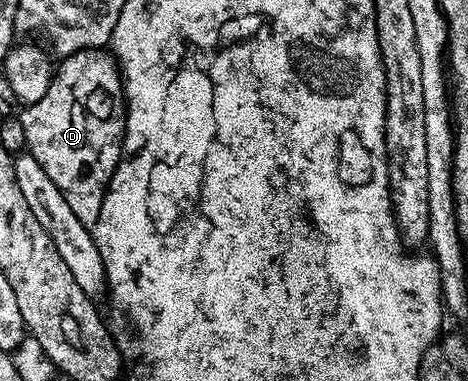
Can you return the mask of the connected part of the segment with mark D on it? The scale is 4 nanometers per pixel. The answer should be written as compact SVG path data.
M102 48L76 51L58 63L50 79L48 92L44 92L40 100L29 103L25 107L26 111L21 111L25 149L36 158L52 183L63 193L77 219L86 227L93 228L104 204L106 188L116 172L118 161L122 159L122 133L126 130L122 72L113 53Z

